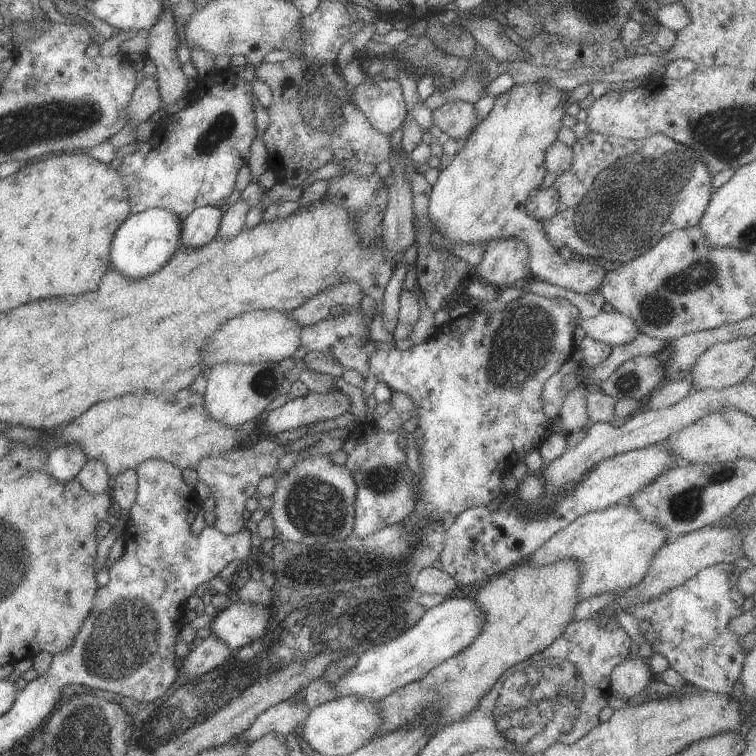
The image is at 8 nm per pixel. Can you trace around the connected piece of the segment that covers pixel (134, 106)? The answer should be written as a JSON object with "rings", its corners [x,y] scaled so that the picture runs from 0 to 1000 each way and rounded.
{"rings":[[[206,101],[193,102],[185,111],[181,111],[176,131],[165,147],[168,167],[185,165],[213,142],[216,142],[216,135],[209,104]]]}

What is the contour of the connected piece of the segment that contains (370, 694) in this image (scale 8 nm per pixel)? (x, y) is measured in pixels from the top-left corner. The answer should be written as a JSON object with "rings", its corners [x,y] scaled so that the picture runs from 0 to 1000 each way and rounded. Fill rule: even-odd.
{"rings":[[[626,787],[599,788],[566,806],[545,829],[511,849],[481,861],[471,882],[440,905],[450,919],[471,919],[501,927],[538,905],[558,899],[575,881],[610,864],[638,839],[642,812]]]}

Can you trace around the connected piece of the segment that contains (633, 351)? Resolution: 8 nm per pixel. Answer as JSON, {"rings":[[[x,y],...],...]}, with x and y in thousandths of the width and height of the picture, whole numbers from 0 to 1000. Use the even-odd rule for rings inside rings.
{"rings":[[[844,440],[839,450],[828,455],[812,456],[808,470],[791,481],[784,488],[772,489],[775,503],[772,507],[786,509],[794,504],[800,504],[821,481],[829,476],[845,471],[870,471],[881,466],[882,451],[868,446],[857,444],[852,440]]]}

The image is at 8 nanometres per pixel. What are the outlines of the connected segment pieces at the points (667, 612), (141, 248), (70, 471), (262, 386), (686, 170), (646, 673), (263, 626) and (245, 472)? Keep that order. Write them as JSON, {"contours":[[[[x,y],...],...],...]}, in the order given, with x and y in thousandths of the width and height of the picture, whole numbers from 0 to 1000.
{"contours":[[[[950,745],[884,783],[832,802],[829,810],[841,817],[853,848],[866,864],[881,869],[909,905],[966,919],[980,897],[988,864],[979,853],[979,840],[963,831],[963,825],[966,817],[987,810],[981,804],[985,788],[975,774],[984,755],[971,745]]],[[[204,274],[173,283],[153,306],[147,323],[148,354],[159,357],[172,368],[190,368],[209,360],[228,344],[230,335],[241,325],[242,291],[225,276]]],[[[103,586],[71,591],[63,602],[61,622],[79,638],[102,630],[118,606]]],[[[296,478],[283,483],[272,500],[274,517],[269,522],[276,549],[298,563],[308,565],[339,554],[358,532],[374,521],[373,505],[378,503],[378,493],[365,478],[339,481]]],[[[782,173],[774,183],[766,183],[757,194],[758,213],[755,224],[751,228],[746,228],[745,231],[741,231],[733,242],[733,247],[738,250],[742,267],[738,280],[730,288],[718,291],[716,295],[721,302],[725,317],[728,317],[737,329],[749,325],[749,328],[754,328],[757,332],[758,341],[787,343],[794,352],[799,352],[803,360],[815,357],[815,354],[823,352],[828,345],[835,345],[857,333],[857,331],[866,323],[870,323],[884,308],[923,298],[926,290],[934,280],[937,269],[944,254],[944,249],[940,246],[942,229],[923,201],[906,190],[889,185],[889,183],[876,176],[840,187],[839,184],[821,184],[812,179],[795,179],[794,176]]],[[[852,870],[823,874],[806,894],[808,913],[833,923],[857,913],[865,889]]],[[[311,794],[303,803],[288,810],[275,833],[312,862],[339,845],[349,844],[361,810],[361,804],[348,799]]],[[[360,575],[343,582],[336,590],[317,593],[287,604],[269,606],[263,611],[261,628],[263,635],[278,644],[284,661],[284,690],[280,696],[302,706],[329,696],[323,685],[327,661],[339,653],[341,639],[347,632],[362,627],[362,623],[368,620],[368,608],[377,601],[377,589],[370,587],[365,577]]]]}

